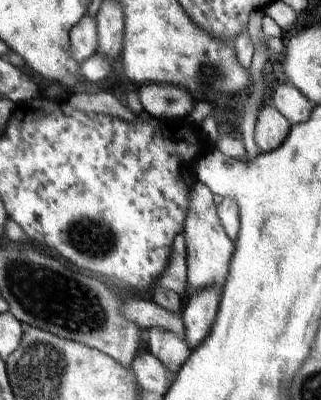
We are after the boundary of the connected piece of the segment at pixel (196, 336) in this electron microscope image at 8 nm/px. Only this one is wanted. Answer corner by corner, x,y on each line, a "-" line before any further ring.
204,286
199,290
190,290
188,296
181,318
185,325
186,343
192,350
208,335
214,323
221,291
218,286

